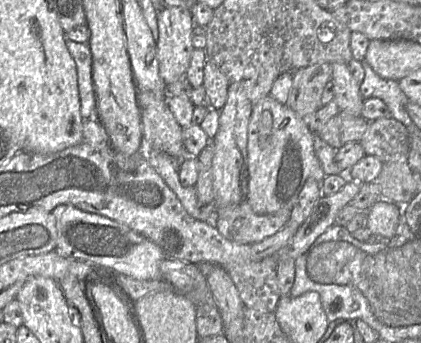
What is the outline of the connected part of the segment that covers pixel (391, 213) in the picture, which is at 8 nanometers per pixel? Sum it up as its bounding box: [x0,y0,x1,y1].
[366,201,401,239]

